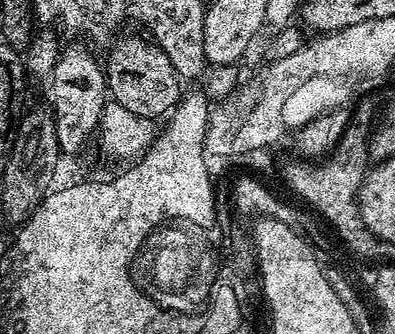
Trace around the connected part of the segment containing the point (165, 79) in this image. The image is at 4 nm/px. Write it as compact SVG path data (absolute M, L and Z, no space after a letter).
M129 35L126 39L120 39L112 44L114 47L109 51L109 60L103 63L111 99L139 117L157 121L160 115L168 116L182 98L183 83L167 53L163 53L163 49L148 38L145 40L137 35Z

